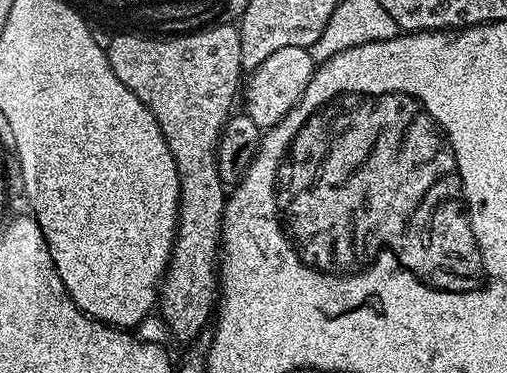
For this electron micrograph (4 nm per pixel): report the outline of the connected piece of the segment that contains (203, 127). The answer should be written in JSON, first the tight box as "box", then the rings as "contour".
{"box":[106,21,242,343],"contour":[[[220,21],[217,27],[208,27],[205,31],[194,32],[193,35],[180,35],[177,39],[147,39],[144,35],[116,35],[112,39],[111,36],[111,38],[107,40],[106,50],[108,53],[108,60],[110,61],[110,69],[114,69],[114,77],[118,77],[118,81],[122,81],[122,85],[126,85],[126,89],[130,89],[138,97],[138,101],[142,101],[146,105],[146,109],[150,109],[150,113],[154,113],[154,117],[158,121],[158,129],[162,129],[162,137],[166,137],[166,145],[170,145],[172,156],[174,157],[176,168],[178,169],[178,177],[180,178],[180,208],[178,209],[178,221],[176,222],[176,240],[172,242],[172,256],[168,262],[168,268],[164,271],[164,277],[160,280],[158,315],[160,311],[161,317],[164,318],[165,325],[168,326],[182,342],[188,343],[191,339],[199,337],[200,330],[202,330],[207,323],[209,326],[210,320],[214,315],[214,308],[218,303],[218,248],[220,246],[220,230],[222,229],[222,221],[224,220],[226,184],[222,177],[219,176],[217,147],[223,133],[224,125],[229,119],[229,116],[233,114],[234,108],[232,108],[232,102],[234,102],[235,99],[237,102],[238,92],[242,87],[240,33],[231,22]]]}

